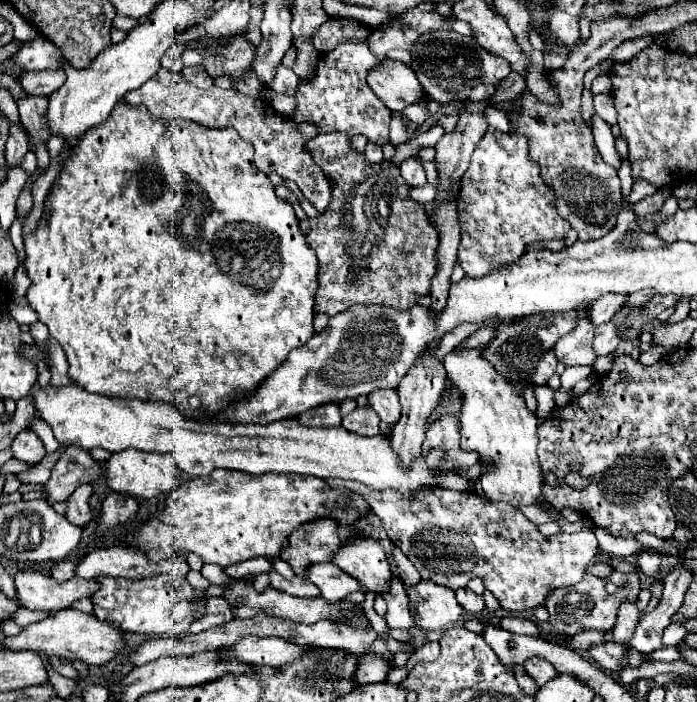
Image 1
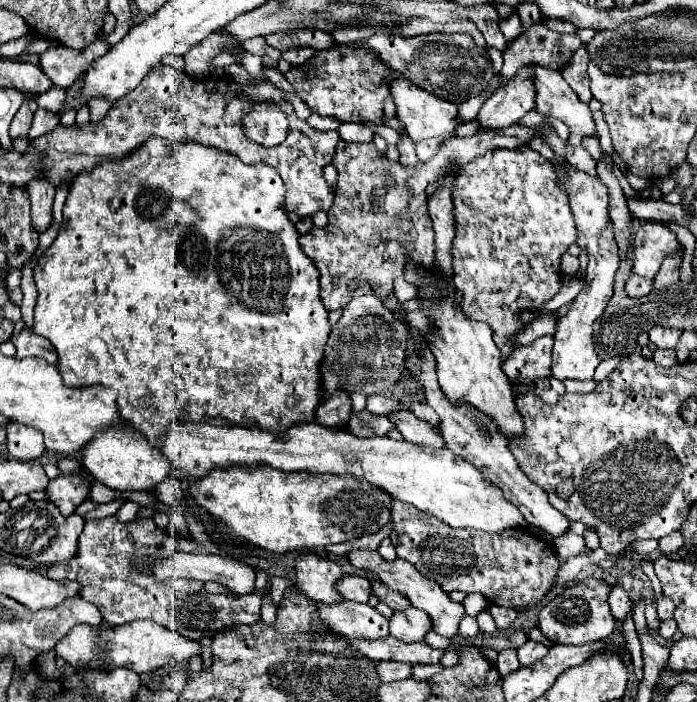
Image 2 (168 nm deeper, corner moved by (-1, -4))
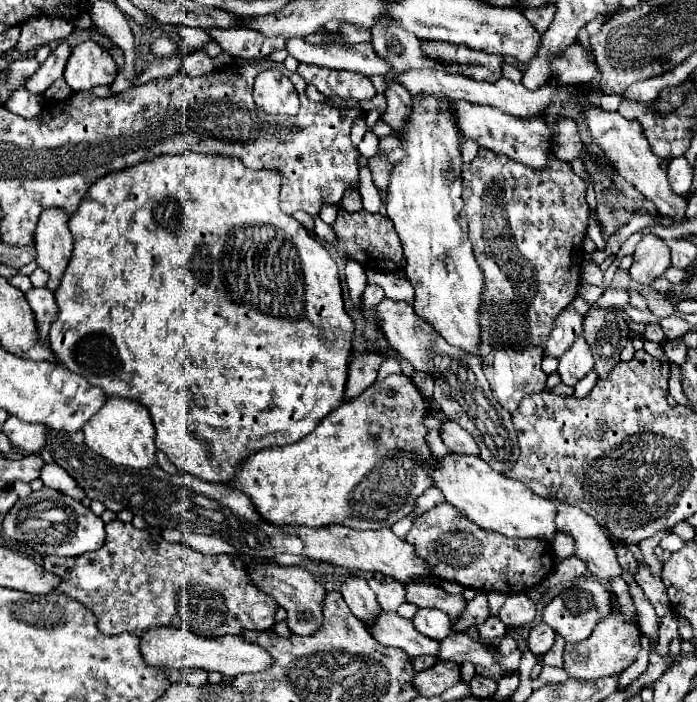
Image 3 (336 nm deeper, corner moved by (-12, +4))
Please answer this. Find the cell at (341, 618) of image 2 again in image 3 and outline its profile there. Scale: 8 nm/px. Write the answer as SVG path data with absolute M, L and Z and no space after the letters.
M380 610L374 622L368 622L366 626L368 630L372 630L372 636L380 644L402 648L408 656L422 656L422 654L436 656L438 654L438 642L416 632L412 622L404 620L398 612L388 614L386 610Z

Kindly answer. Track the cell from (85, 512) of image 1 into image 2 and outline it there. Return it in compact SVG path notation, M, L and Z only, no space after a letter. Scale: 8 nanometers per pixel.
M57 476L49 480L45 494L59 508L61 514L69 516L87 498L89 488L77 476Z

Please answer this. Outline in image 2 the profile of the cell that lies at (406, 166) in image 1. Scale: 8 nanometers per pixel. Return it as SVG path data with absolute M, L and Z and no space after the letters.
M401 130L399 134L401 134L401 138L399 138L399 142L397 142L399 160L401 160L403 164L413 164L413 162L417 162L415 148L413 148L413 140L407 136L407 132L405 132L405 130Z

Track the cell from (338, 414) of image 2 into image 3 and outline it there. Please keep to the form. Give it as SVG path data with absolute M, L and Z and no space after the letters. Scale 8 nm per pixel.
M364 354L364 356L356 358L348 370L344 400L352 400L352 398L360 396L364 392L364 388L368 388L376 380L376 372L378 372L380 364L382 364L382 356L378 356L378 354Z

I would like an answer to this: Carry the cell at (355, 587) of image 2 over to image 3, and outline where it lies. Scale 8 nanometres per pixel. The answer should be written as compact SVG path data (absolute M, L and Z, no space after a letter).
M370 578L368 580L370 588L374 590L376 598L378 598L378 604L384 608L384 610L396 610L406 598L404 598L404 584L396 582L396 580L378 580L378 578Z

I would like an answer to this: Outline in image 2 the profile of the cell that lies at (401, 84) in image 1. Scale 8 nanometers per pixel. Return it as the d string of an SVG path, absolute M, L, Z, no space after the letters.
M399 78L397 82L393 82L391 96L393 96L393 102L397 106L397 118L401 120L407 134L413 138L413 142L425 140L425 138L451 138L451 136L455 136L455 130L459 126L457 104L447 102L443 98L437 98L437 96L429 94L427 90L413 86L405 78Z

